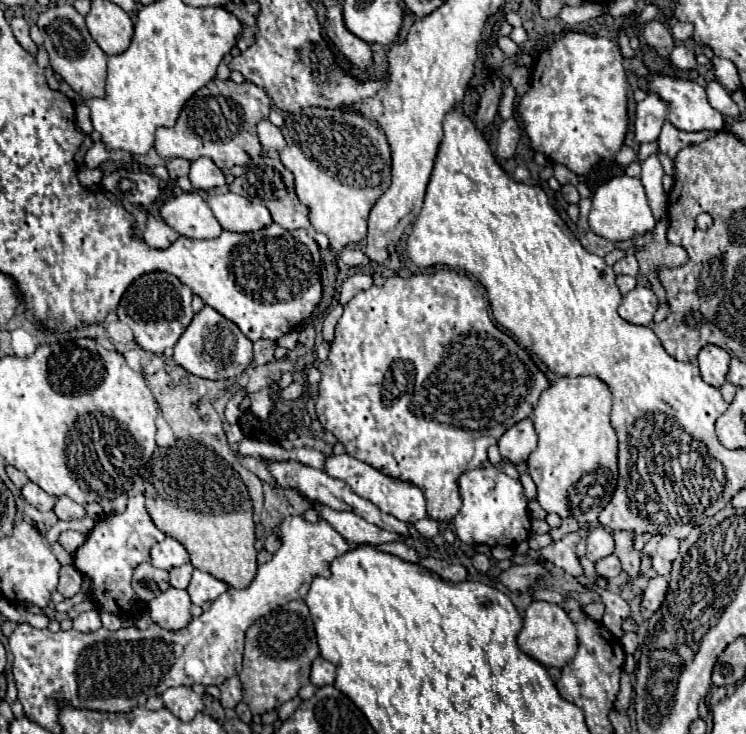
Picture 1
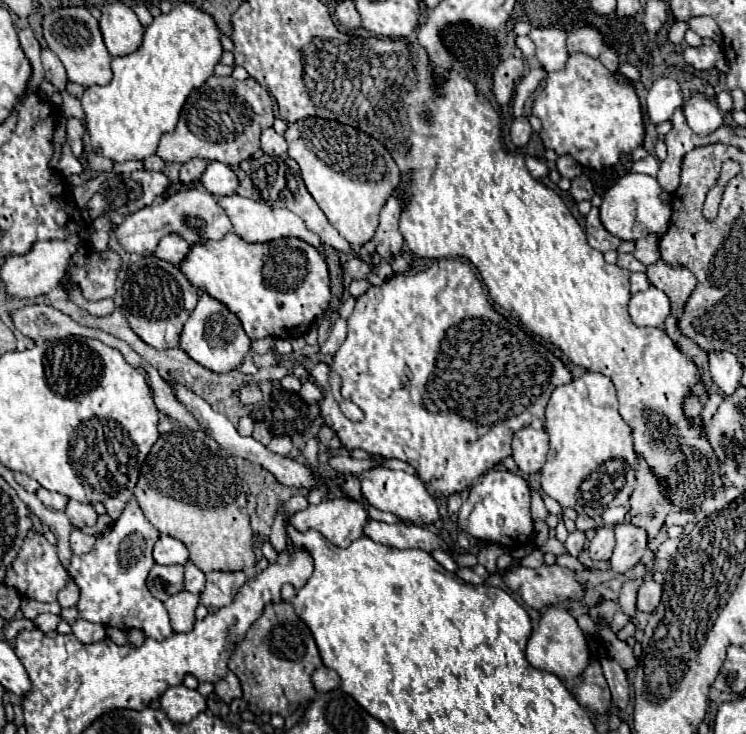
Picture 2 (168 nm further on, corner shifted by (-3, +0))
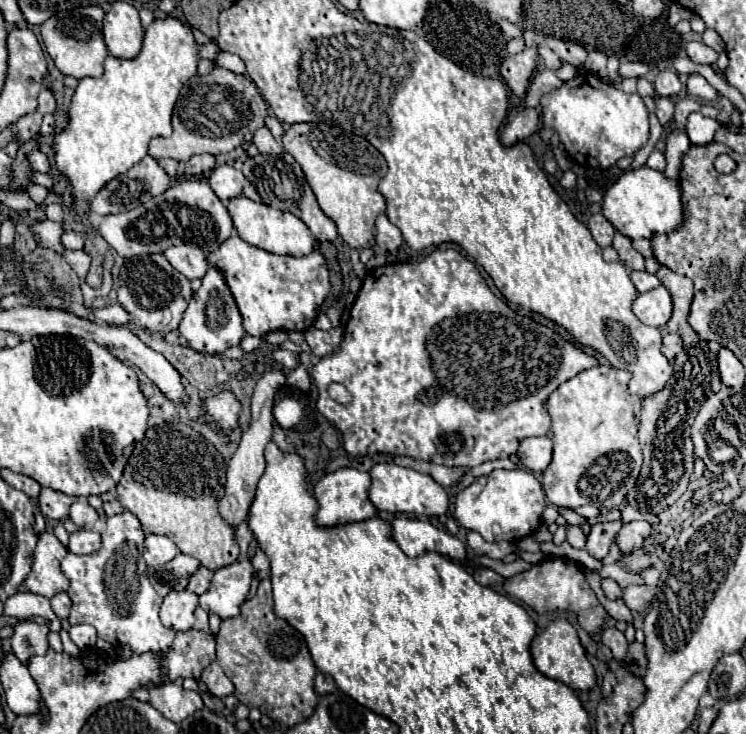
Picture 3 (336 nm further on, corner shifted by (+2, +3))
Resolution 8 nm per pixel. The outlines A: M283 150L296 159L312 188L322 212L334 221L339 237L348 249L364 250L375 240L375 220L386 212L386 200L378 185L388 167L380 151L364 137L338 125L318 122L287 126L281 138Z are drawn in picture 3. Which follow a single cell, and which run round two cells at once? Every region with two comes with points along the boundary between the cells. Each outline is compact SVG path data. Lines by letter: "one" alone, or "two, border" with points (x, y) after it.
A: one

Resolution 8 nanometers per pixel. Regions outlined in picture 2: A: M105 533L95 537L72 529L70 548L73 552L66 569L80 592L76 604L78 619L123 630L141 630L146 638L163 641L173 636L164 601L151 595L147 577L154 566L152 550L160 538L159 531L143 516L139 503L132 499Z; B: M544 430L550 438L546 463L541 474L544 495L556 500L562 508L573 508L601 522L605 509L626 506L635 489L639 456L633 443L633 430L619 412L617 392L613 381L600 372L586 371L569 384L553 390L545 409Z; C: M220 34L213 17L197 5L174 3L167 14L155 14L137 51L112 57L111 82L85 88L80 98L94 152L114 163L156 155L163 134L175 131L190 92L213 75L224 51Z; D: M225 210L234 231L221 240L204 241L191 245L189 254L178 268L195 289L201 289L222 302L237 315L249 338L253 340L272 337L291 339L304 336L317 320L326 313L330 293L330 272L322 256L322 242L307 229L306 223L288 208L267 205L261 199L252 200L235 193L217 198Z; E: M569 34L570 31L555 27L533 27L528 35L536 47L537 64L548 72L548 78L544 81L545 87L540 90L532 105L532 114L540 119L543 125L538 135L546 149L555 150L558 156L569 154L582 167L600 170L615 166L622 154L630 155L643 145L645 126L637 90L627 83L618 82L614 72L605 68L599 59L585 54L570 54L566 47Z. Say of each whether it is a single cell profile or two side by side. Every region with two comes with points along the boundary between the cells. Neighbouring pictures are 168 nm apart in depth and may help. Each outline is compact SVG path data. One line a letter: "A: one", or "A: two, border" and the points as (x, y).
A: two, border (97, 537), (89, 551), (73, 555)
B: one
C: one
D: two, border (233, 232), (251, 243), (263, 243), (275, 239), (296, 237), (303, 239), (320, 251)
E: two, border (570, 54), (566, 64), (561, 69), (548, 73)

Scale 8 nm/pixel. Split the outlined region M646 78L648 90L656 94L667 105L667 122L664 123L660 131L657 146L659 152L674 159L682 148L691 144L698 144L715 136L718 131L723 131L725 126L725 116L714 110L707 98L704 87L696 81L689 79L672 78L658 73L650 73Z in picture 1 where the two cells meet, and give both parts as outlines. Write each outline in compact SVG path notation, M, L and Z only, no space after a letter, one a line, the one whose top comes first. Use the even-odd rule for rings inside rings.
M650 73L646 78L648 90L656 94L667 105L667 121L684 132L700 132L702 130L717 133L723 131L725 126L725 116L714 110L707 98L707 92L704 87L696 81L689 79L672 78L658 73Z
M671 122L664 123L662 131L660 131L657 146L659 152L666 154L669 158L674 159L678 152L682 148L691 144L698 144L703 140L707 140L711 136L715 136L715 133L708 130L702 130L700 132L684 132L674 127Z

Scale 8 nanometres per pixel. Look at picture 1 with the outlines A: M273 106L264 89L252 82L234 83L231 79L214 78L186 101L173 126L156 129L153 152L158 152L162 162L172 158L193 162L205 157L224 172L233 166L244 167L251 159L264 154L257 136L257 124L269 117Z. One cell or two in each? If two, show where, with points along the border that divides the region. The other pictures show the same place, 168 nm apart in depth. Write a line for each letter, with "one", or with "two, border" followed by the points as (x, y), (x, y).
A: one

